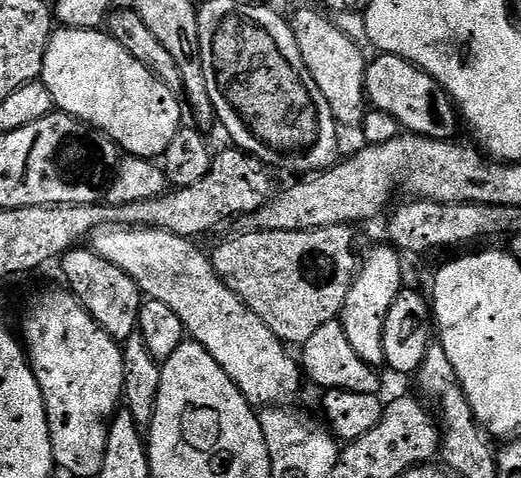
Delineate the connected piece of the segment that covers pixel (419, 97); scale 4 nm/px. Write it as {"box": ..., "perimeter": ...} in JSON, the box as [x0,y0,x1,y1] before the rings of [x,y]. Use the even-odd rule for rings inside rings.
{"box":[366,54,460,140],"perimeter":[[[375,54],[366,65],[366,97],[369,106],[376,111],[384,111],[397,121],[399,128],[411,135],[423,135],[425,139],[453,140],[460,127],[460,112],[447,91],[441,87],[427,71],[421,71],[414,63],[395,55]]]}

